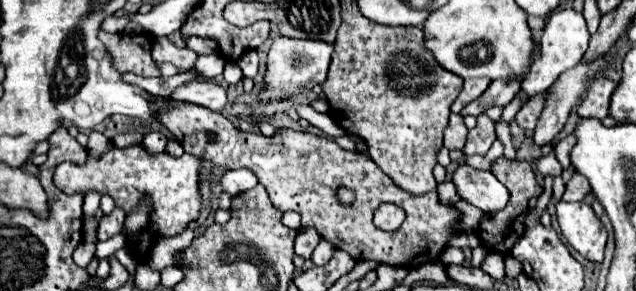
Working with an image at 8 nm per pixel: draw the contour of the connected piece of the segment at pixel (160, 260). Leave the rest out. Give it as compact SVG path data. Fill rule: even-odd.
M190 228L173 237L160 236L152 248L151 258L147 262L148 266L152 270L160 271L167 266L175 265L179 254L190 246L193 238L194 233Z

